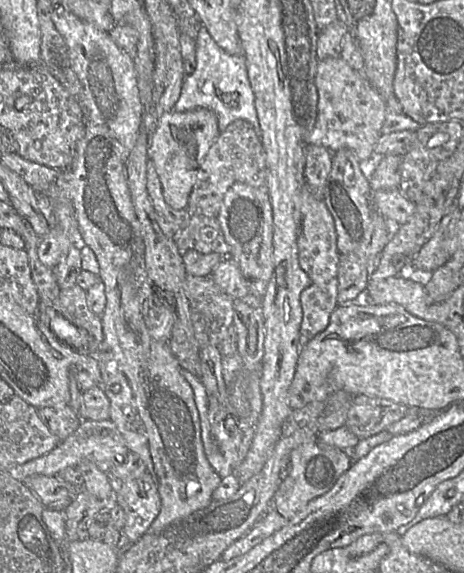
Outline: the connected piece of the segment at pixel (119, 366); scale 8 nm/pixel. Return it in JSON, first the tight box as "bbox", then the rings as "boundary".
{"bbox":[55,117,222,534],"boundary":[[[86,117],[86,120],[84,121],[83,136],[76,145],[74,159],[68,168],[61,170],[61,174],[55,181],[55,186],[58,190],[61,191],[61,194],[66,196],[72,203],[84,246],[90,248],[94,252],[99,263],[99,273],[97,275],[105,286],[106,295],[106,306],[103,314],[100,317],[102,323],[103,340],[97,351],[97,359],[99,362],[102,379],[101,388],[104,390],[110,401],[109,420],[111,420],[118,428],[126,442],[129,451],[137,454],[144,461],[157,486],[157,490],[161,499],[161,508],[159,514],[152,522],[147,532],[148,534],[156,534],[164,530],[173,522],[185,518],[193,512],[207,507],[211,503],[212,494],[220,484],[222,478],[213,469],[205,454],[204,444],[202,441],[200,416],[195,404],[192,387],[183,374],[184,370],[181,368],[178,360],[171,352],[168,342],[165,340],[155,340],[150,336],[150,328],[143,321],[143,317],[140,312],[138,293],[142,287],[142,284],[146,281],[144,263],[145,247],[141,225],[136,216],[127,183],[126,162],[128,156],[129,154],[125,155],[125,148],[120,145],[117,138],[114,136],[114,133],[104,123],[94,121],[91,117]]]}

